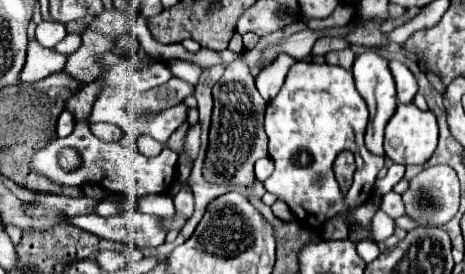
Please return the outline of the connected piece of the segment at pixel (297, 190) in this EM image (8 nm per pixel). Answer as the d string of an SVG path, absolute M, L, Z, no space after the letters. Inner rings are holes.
M305 60L295 62L287 72L281 92L265 110L269 158L275 164L275 172L263 182L265 190L283 200L297 220L303 220L315 230L335 216L347 218L353 214L353 208L372 198L373 186L381 170L379 164L365 162L359 154L359 146L363 146L361 134L365 132L367 120L369 112L365 100L357 92L349 70ZM343 150L351 150L359 166L345 198L333 174L333 162Z

